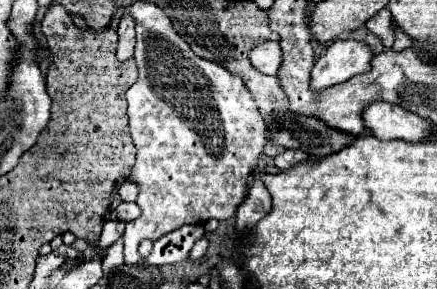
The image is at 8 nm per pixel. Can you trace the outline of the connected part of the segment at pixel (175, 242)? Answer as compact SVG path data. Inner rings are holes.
M186 225L166 237L160 237L154 243L150 257L144 263L150 265L164 265L164 263L178 263L184 261L192 249L192 245L204 235L204 225Z

